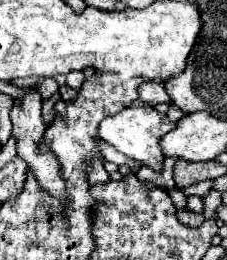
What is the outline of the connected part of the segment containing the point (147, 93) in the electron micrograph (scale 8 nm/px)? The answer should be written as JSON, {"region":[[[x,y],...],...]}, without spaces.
{"region":[[[144,82],[140,84],[138,88],[138,94],[140,94],[140,100],[148,106],[156,106],[160,102],[170,102],[168,100],[168,94],[164,92],[164,84],[152,84],[152,82]]]}

